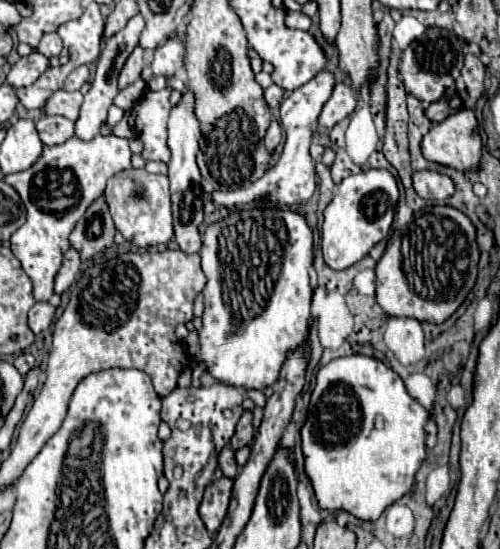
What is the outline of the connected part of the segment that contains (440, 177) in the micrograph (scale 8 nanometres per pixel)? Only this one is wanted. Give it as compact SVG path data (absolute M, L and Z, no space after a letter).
M414 172L414 190L420 198L426 200L444 200L454 194L454 184L446 174L438 172Z

